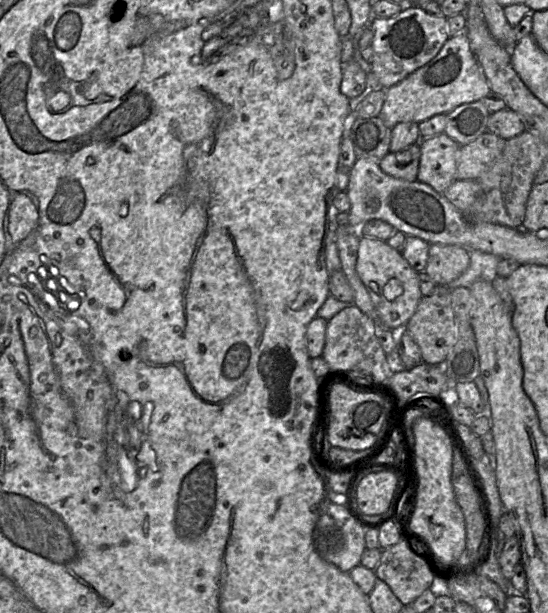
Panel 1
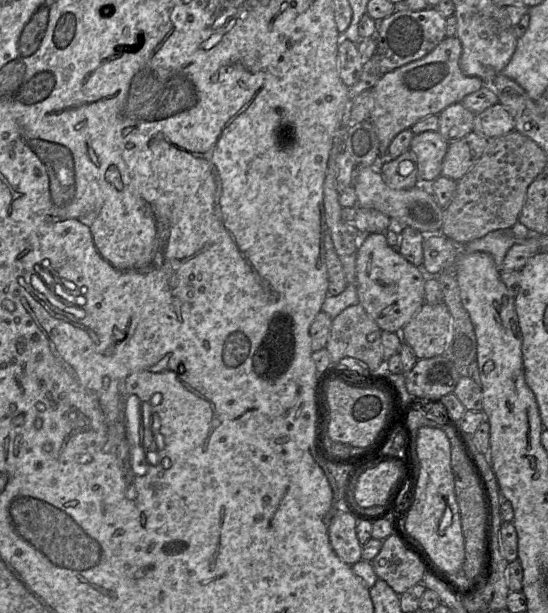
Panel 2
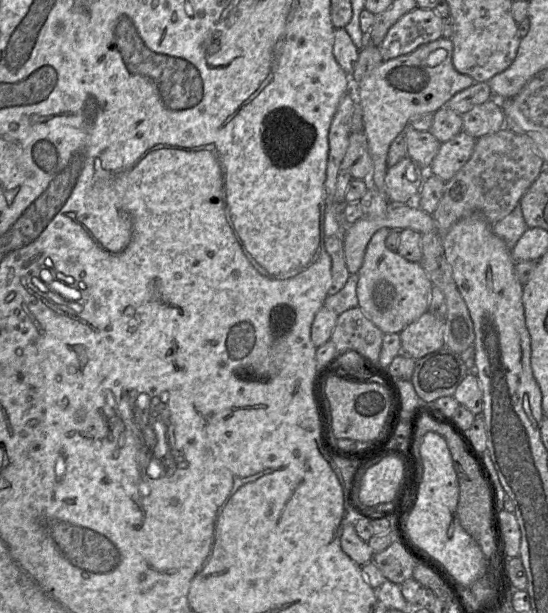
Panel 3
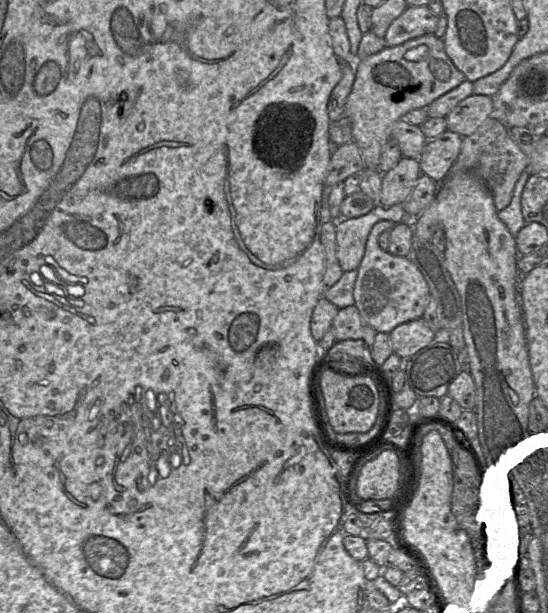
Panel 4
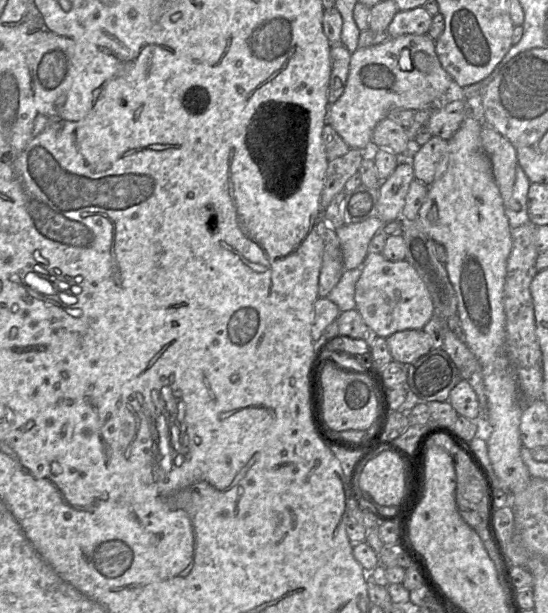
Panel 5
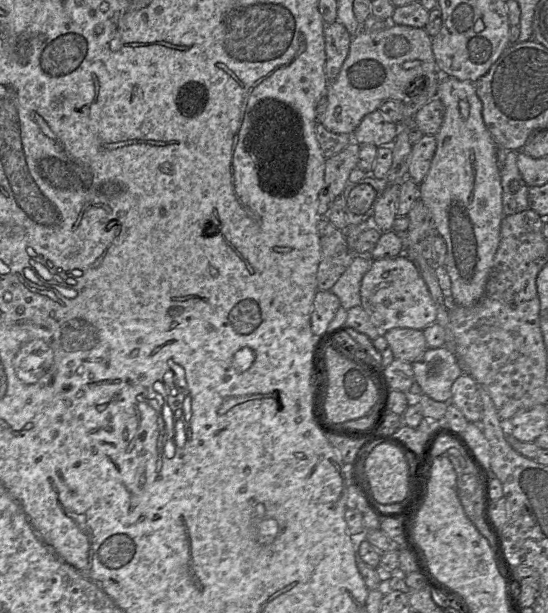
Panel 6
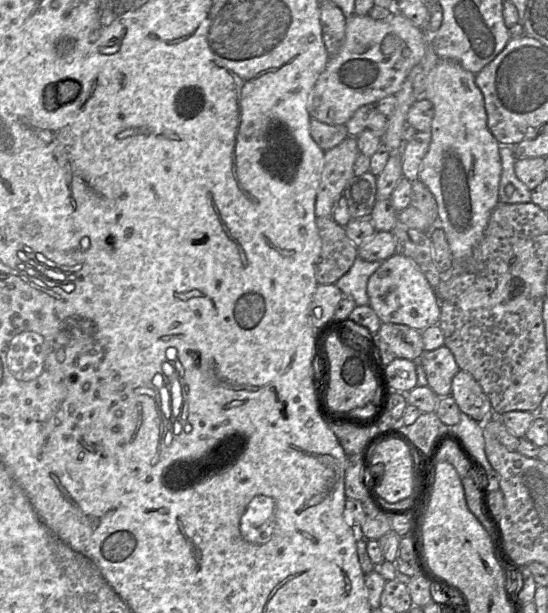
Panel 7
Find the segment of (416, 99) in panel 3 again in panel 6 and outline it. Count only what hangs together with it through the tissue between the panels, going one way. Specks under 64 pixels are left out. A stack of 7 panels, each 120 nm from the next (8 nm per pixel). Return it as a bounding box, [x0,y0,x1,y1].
[317,22,440,136]

